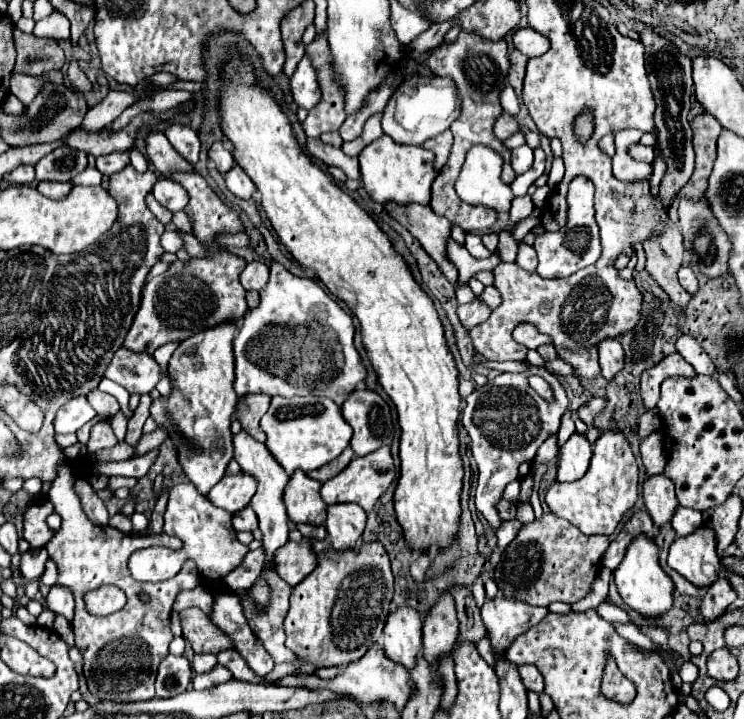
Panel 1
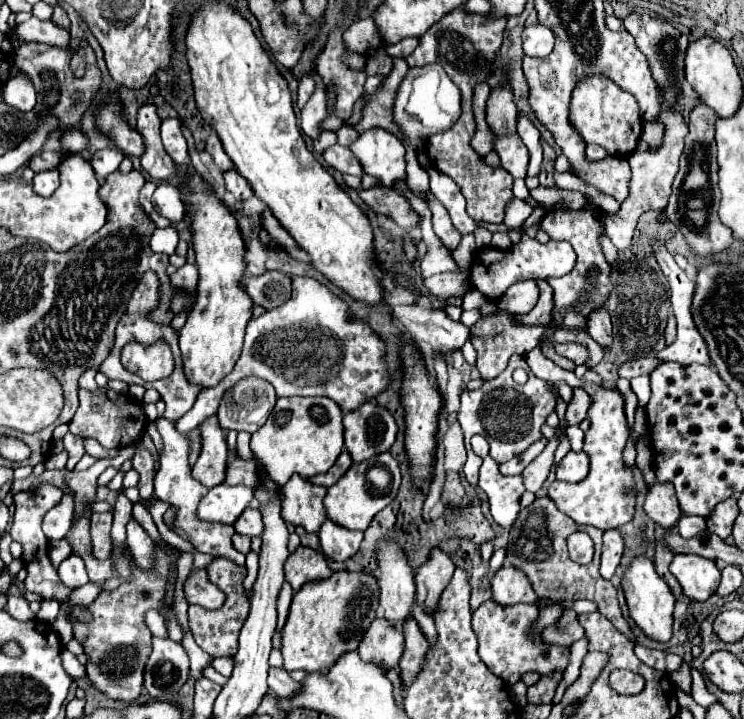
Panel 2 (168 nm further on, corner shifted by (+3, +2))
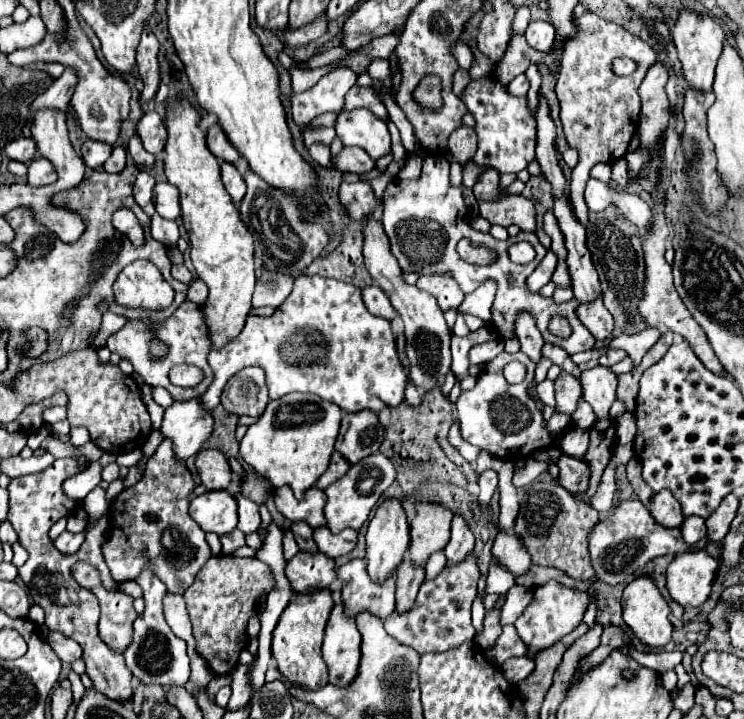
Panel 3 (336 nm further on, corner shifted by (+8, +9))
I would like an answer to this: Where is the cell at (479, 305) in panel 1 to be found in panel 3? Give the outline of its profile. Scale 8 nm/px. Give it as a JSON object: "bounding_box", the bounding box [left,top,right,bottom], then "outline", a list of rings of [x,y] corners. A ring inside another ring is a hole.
{"bounding_box":[362,286,398,320],"outline":[[[370,286],[370,288],[362,290],[362,300],[364,300],[368,312],[374,316],[380,316],[386,320],[394,320],[398,316],[398,312],[392,308],[390,300],[382,292],[382,288],[378,288],[378,286]]]}

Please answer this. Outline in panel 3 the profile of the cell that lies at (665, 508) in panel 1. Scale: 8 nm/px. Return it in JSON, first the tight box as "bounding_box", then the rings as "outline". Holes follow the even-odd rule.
{"bounding_box":[648,490,684,528],"outline":[[[660,490],[652,496],[650,506],[648,506],[650,514],[654,516],[654,520],[660,522],[660,526],[670,526],[670,528],[678,528],[684,520],[684,514],[678,506],[678,500],[670,494],[670,490]]]}

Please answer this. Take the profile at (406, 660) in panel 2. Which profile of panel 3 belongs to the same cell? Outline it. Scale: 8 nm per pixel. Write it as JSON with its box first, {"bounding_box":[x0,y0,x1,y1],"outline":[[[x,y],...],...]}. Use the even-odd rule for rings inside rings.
{"bounding_box":[396,560,424,614],"outline":[[[410,560],[402,562],[398,566],[398,578],[396,578],[396,612],[404,614],[414,608],[418,588],[424,580],[424,568],[410,566]]]}

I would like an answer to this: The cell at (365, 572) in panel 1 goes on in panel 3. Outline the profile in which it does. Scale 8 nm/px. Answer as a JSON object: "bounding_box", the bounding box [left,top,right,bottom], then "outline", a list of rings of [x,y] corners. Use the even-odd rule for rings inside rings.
{"bounding_box":[272,588,334,690],"outline":[[[330,588],[314,590],[310,594],[296,594],[284,608],[278,626],[272,634],[272,656],[276,660],[278,670],[290,684],[298,684],[308,690],[318,690],[328,684],[328,670],[326,662],[322,660],[322,640],[332,608],[334,600]]]}

